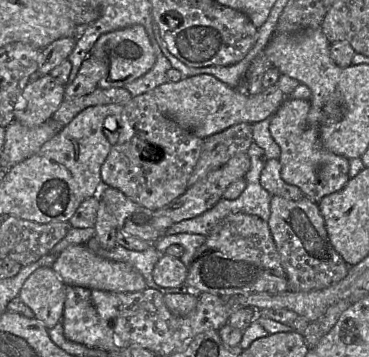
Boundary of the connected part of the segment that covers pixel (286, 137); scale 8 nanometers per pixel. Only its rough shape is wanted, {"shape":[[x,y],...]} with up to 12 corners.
{"shape":[[286,98],[270,118],[282,179],[319,203],[350,179],[323,146],[308,100]]}

